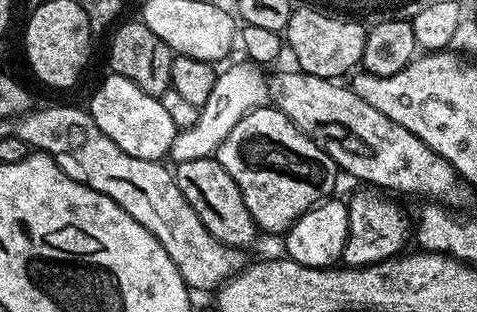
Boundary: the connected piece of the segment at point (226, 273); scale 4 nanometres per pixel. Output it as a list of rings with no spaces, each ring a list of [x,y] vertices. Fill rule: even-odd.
[[[43,108],[40,112],[32,111],[26,118],[20,119],[18,124],[18,135],[32,149],[54,158],[66,176],[105,194],[117,202],[121,210],[141,222],[141,226],[145,226],[145,230],[149,230],[149,234],[153,234],[157,242],[165,246],[188,289],[215,290],[243,271],[244,249],[215,240],[194,212],[193,206],[182,196],[174,171],[167,169],[166,163],[158,160],[133,158],[133,154],[125,154],[117,142],[110,140],[95,125],[90,111],[83,109],[82,112],[79,108]]]

